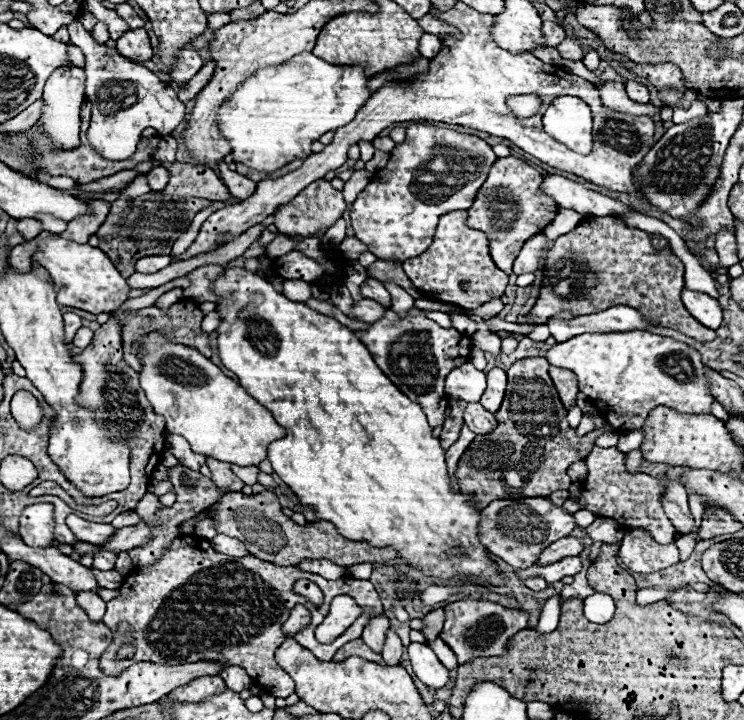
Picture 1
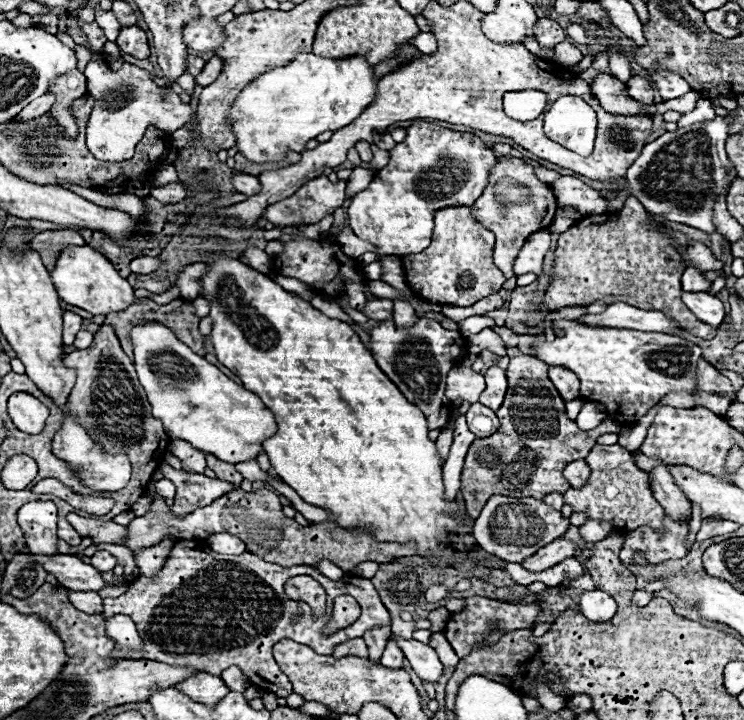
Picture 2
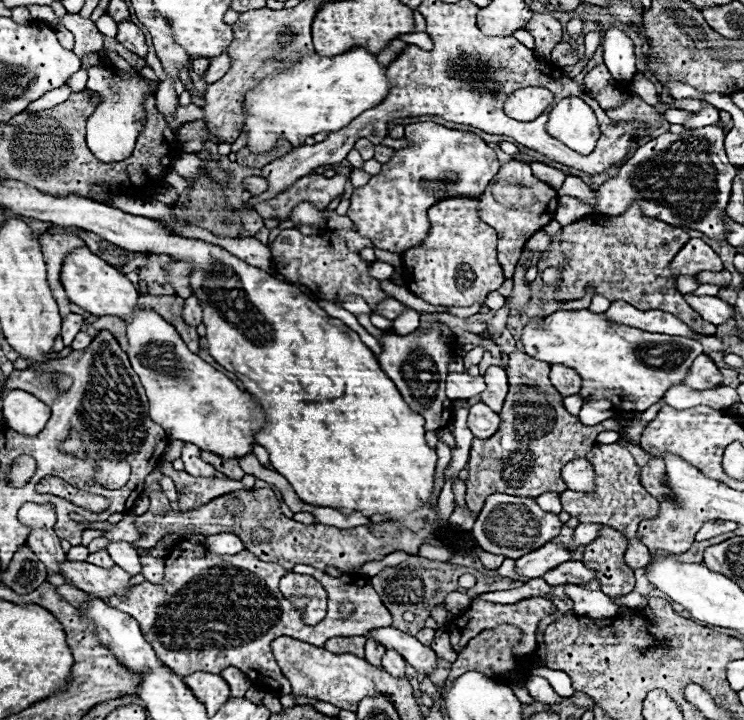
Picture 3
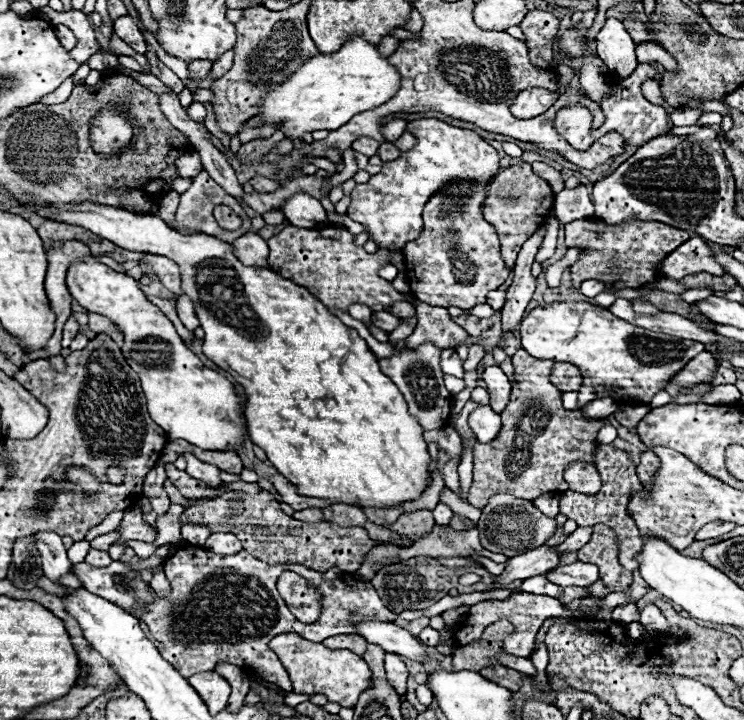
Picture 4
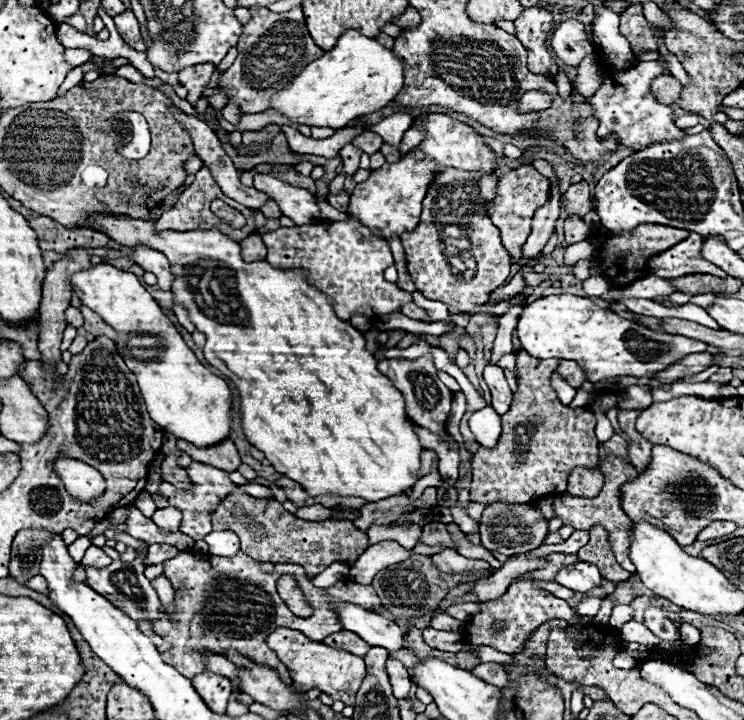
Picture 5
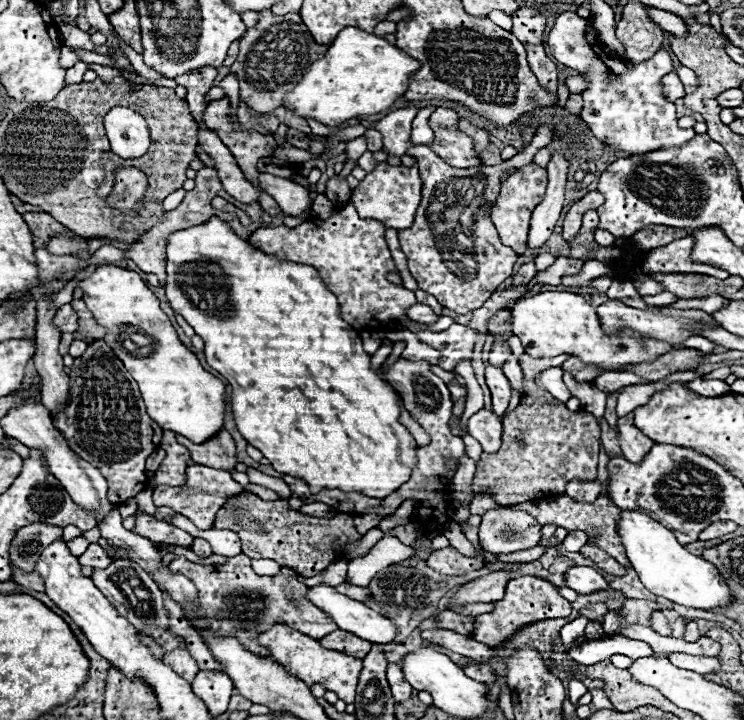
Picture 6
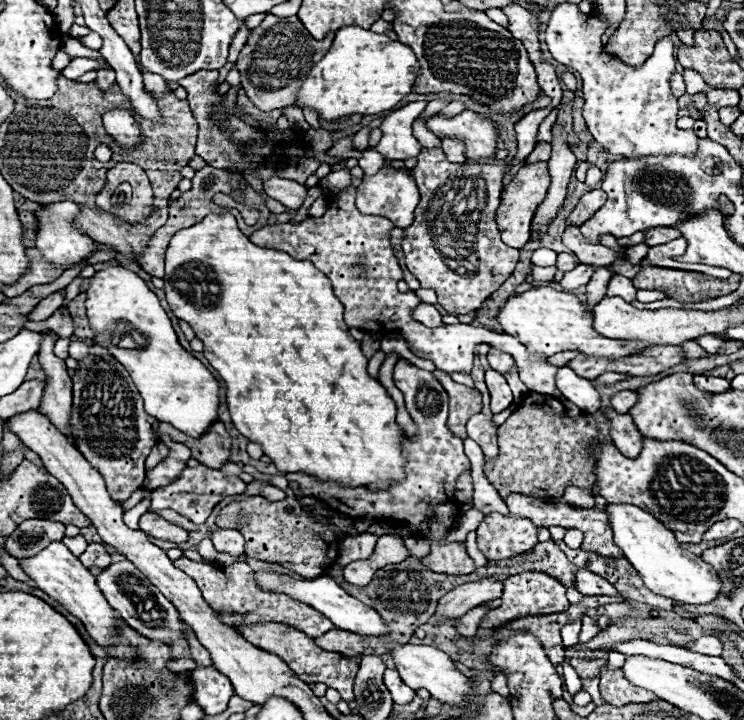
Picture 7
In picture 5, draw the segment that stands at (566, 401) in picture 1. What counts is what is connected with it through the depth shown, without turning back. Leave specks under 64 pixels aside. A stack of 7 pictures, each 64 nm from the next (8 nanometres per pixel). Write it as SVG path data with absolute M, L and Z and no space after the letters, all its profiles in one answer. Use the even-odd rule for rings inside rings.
M560 360L556 374L560 374L572 388L580 388L586 382L586 374L584 370L576 364L576 362L568 362L568 360Z

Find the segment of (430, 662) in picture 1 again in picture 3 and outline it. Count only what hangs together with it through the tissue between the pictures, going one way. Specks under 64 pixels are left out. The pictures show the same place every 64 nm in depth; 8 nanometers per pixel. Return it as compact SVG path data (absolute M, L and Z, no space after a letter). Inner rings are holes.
M392 626L376 628L376 630L370 630L368 634L372 634L386 648L394 648L396 652L400 652L404 656L404 660L410 666L414 666L418 672L422 672L426 676L434 674L434 670L438 666L438 658L434 654L434 650L430 646L420 644L414 636L408 636L408 634L392 628Z

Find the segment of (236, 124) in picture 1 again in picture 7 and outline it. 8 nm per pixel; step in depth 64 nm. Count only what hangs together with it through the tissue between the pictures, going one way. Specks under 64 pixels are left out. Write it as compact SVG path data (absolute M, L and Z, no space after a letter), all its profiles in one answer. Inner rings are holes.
M344 26L336 32L334 44L326 56L312 66L308 78L300 86L296 106L314 108L326 122L336 122L352 114L380 114L394 108L412 92L418 70L418 60L408 46L390 40L386 34Z

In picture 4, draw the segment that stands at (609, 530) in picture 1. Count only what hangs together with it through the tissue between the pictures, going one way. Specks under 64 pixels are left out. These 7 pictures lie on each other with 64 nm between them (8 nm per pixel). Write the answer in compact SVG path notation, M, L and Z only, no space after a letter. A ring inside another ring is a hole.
M592 526L576 528L576 530L568 536L566 542L562 542L562 544L556 546L556 550L560 550L560 552L574 552L574 550L580 550L580 548L590 540L590 536L592 536Z

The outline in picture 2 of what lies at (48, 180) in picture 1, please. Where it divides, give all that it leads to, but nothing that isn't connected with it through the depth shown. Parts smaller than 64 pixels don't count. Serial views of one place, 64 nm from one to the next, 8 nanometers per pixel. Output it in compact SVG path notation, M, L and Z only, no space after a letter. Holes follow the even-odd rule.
M61 181L58 183L63 188L74 192L94 204L100 204L104 208L120 208L122 212L128 212L132 216L136 214L144 214L144 206L140 202L140 198L132 196L132 194L116 194L116 196L106 196L106 194L100 194L96 190L90 190L90 188L80 188L71 182Z

